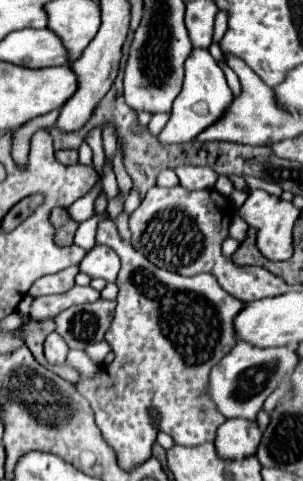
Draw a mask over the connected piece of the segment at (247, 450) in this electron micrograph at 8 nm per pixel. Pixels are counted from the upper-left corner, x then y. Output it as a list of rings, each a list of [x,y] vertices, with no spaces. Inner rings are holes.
[[[225,420],[217,430],[215,448],[225,460],[241,460],[245,456],[253,456],[261,440],[261,430],[257,422],[251,420]]]

